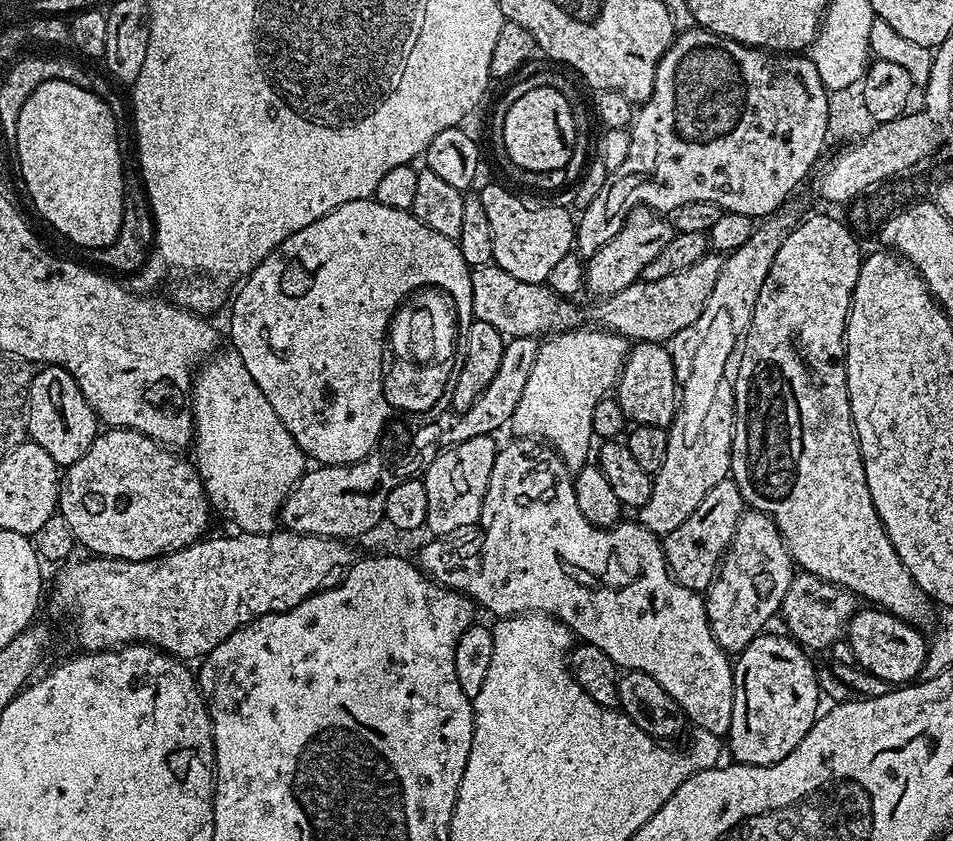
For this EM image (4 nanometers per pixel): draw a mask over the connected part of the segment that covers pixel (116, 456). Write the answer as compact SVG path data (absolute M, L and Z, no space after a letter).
M108 428L101 431L90 446L90 450L86 450L86 454L82 454L82 458L78 458L78 462L67 465L66 475L62 480L58 512L69 522L70 530L73 531L75 536L75 543L80 548L89 548L92 551L89 553L96 556L110 556L113 560L152 560L156 556L163 556L166 552L176 552L180 548L195 544L207 533L204 531L208 528L209 499L204 491L204 483L200 479L196 464L191 459L183 460L180 456L183 455L169 450L157 440L151 440L146 434L142 434L133 428Z

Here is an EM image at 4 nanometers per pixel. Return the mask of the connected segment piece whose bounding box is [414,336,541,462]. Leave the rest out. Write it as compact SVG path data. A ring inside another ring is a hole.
M535 336L511 337L505 343L498 374L494 374L490 386L486 386L484 393L465 412L447 410L448 412L442 413L441 416L426 421L420 429L415 429L417 441L423 442L420 444L420 456L431 462L448 448L458 446L462 442L470 442L470 438L492 436L503 424L505 427L511 421L514 410L518 410L518 398L522 398L522 390L526 390L526 378L530 378L530 370L534 370L540 346L541 341Z

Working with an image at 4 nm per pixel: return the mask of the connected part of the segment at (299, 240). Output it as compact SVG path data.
M369 198L346 202L330 214L318 218L318 222L310 222L310 226L302 226L302 230L290 234L290 238L286 238L286 242L278 245L253 272L248 273L246 279L241 283L245 284L241 286L240 293L237 294L236 301L232 304L232 342L230 344L241 355L246 369L250 370L250 374L253 375L254 382L269 399L278 418L285 424L286 430L293 435L294 442L304 451L309 461L320 466L339 466L353 464L366 458L368 456L366 450L373 450L380 443L380 437L385 431L384 423L387 422L388 415L393 415L390 388L398 388L398 394L400 394L402 386L406 390L406 366L410 366L410 370L424 372L426 380L438 380L438 388L440 388L442 374L444 374L442 384L447 384L446 376L454 376L458 368L458 360L450 360L450 356L448 356L448 360L444 362L442 356L436 356L434 340L442 340L442 338L436 338L434 324L430 324L430 316L424 310L418 310L418 316L422 314L422 318L416 316L416 322L414 320L410 322L410 330L414 332L414 342L416 342L414 352L400 352L400 356L394 360L394 324L396 324L394 320L398 314L394 308L396 308L396 300L401 295L404 295L402 300L406 300L406 290L412 290L414 286L418 286L418 282L424 282L424 272L434 270L436 260L442 260L446 256L456 256L458 253L460 253L460 245L457 241L446 238L446 234L438 234L438 230L432 230L430 226L423 224L416 217L415 212L396 210L394 206L382 206L382 202Z

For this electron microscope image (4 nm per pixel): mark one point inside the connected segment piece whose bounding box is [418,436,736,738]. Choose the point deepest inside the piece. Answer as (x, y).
(534, 552)

